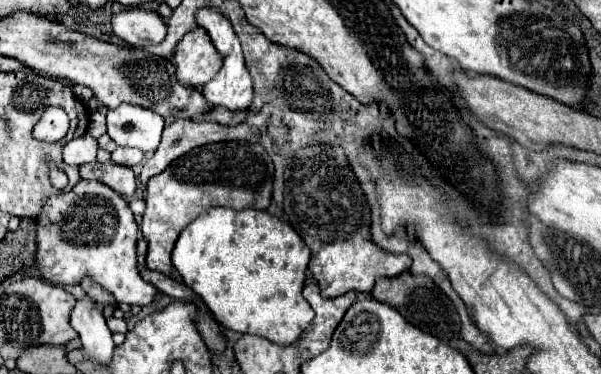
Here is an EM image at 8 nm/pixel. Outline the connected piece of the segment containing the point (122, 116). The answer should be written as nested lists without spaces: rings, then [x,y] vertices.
[[[119,104],[107,112],[107,134],[119,146],[141,148],[153,152],[159,146],[163,118],[149,108],[137,104]]]

